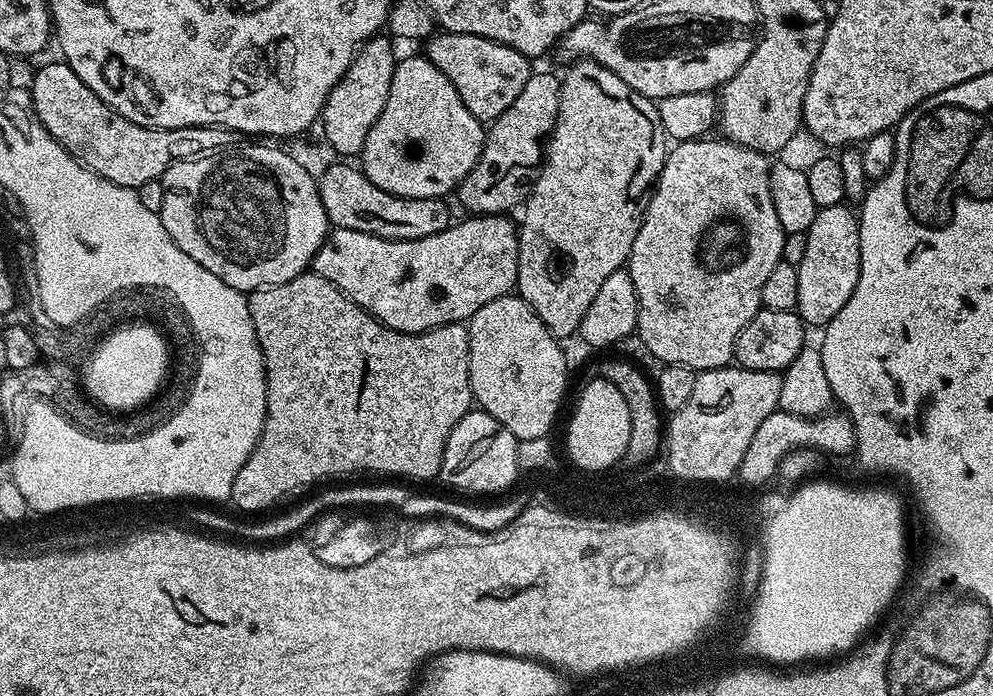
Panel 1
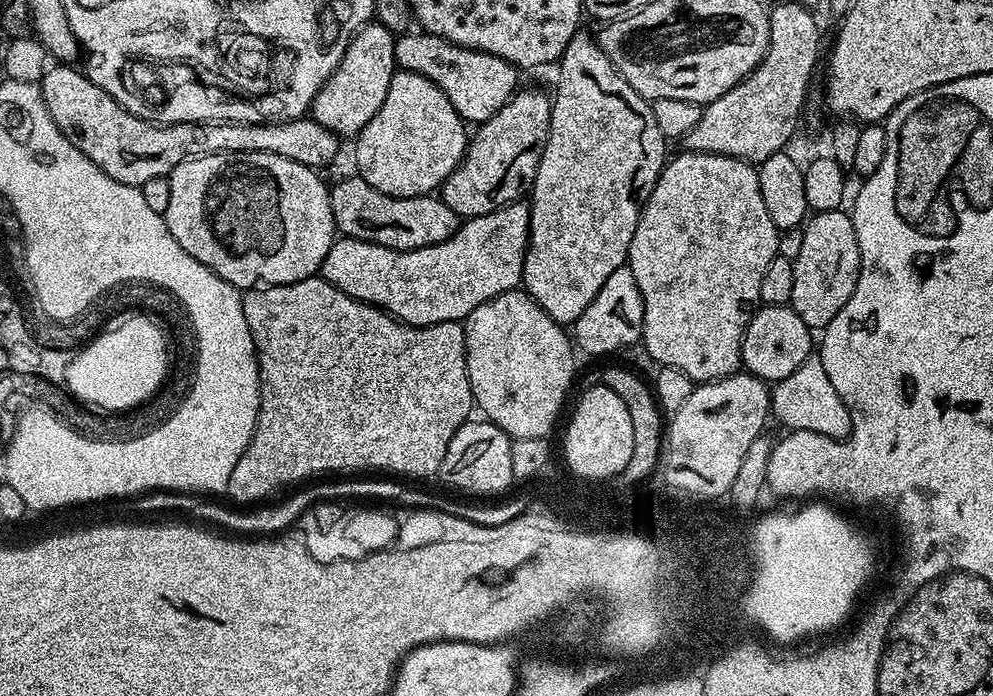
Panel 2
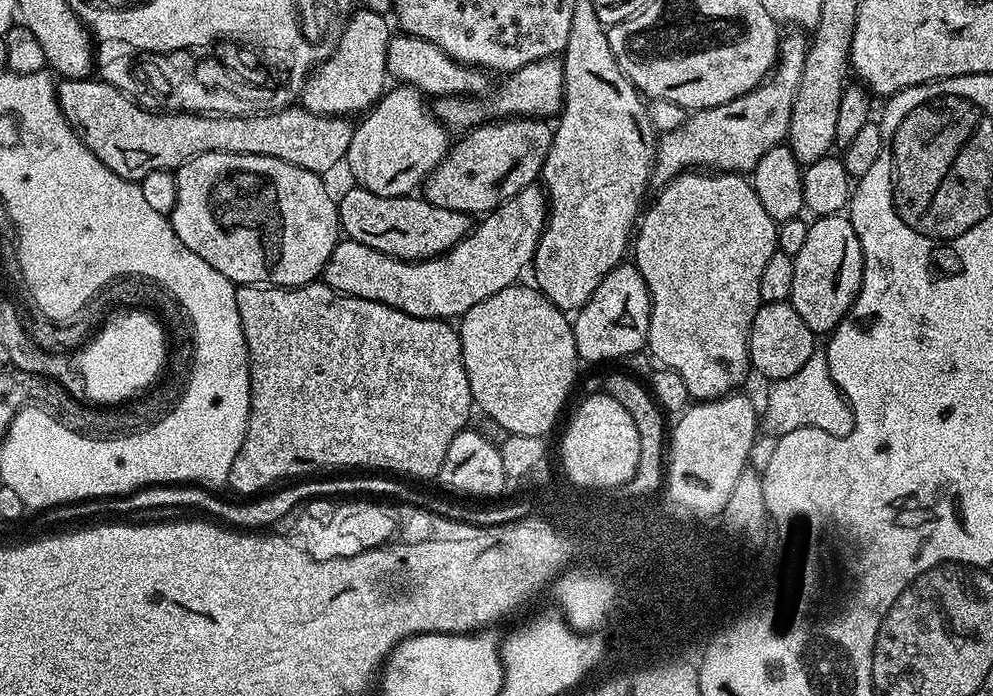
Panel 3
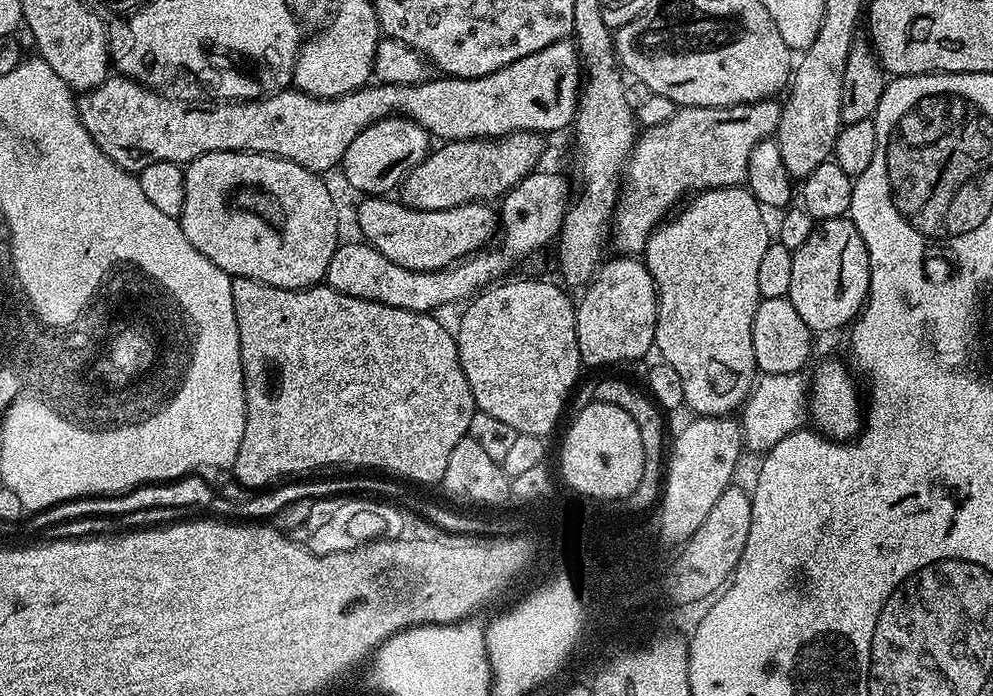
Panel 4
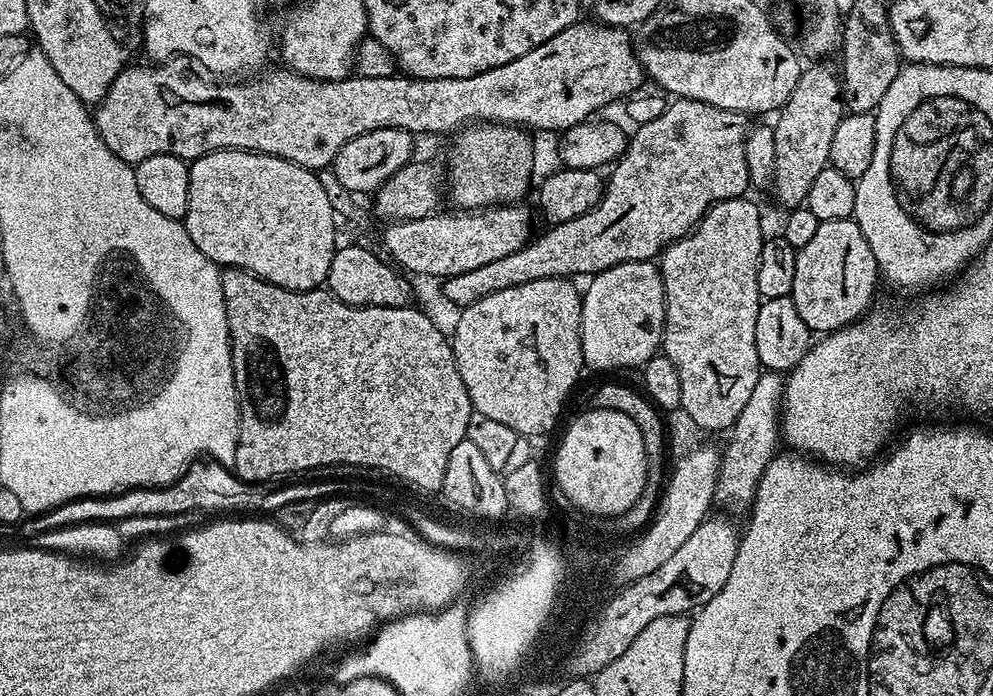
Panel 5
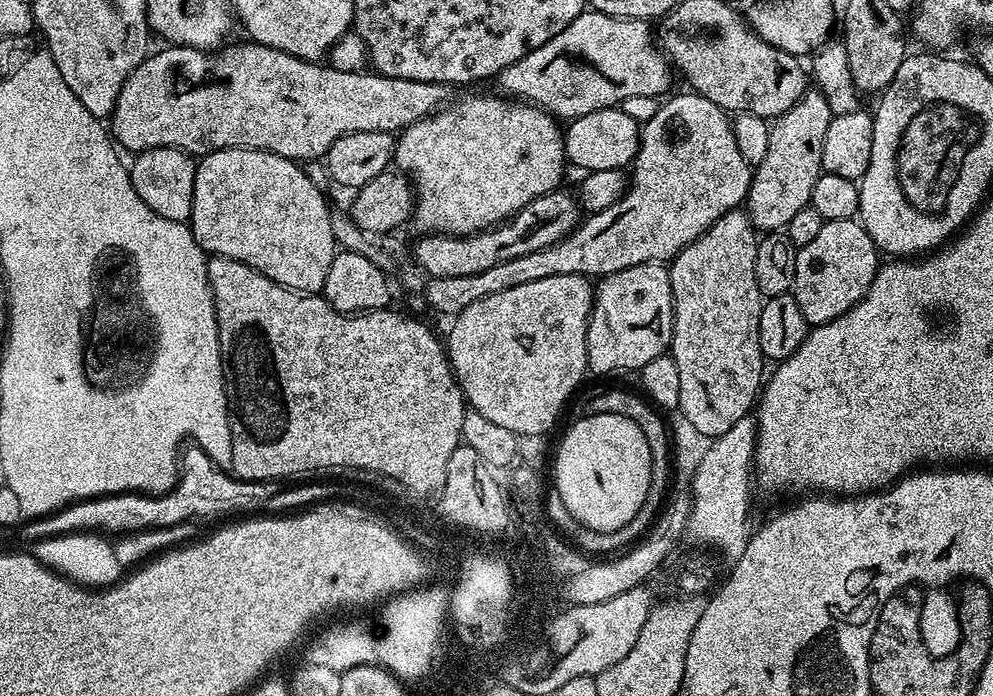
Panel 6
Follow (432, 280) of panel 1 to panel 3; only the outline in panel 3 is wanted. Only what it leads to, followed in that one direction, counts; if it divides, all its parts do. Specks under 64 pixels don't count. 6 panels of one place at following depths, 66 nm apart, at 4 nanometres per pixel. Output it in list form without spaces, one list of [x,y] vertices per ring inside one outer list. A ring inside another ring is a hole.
[[[539,183],[531,184],[487,213],[481,219],[484,221],[449,252],[430,260],[399,260],[362,246],[362,242],[341,239],[326,262],[322,280],[336,292],[373,300],[423,320],[459,318],[470,306],[498,294],[498,290],[506,290],[523,277],[523,272],[525,275],[547,218],[547,195]]]

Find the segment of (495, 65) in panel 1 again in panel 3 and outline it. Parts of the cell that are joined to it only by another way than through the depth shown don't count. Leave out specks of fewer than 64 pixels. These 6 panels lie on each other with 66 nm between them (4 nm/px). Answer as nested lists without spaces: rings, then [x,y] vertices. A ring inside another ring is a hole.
[[[407,34],[389,35],[386,46],[386,66],[389,77],[393,81],[404,86],[417,88],[428,98],[439,98],[441,96],[480,98],[489,91],[488,79],[490,76],[485,69],[472,68],[468,64],[450,58],[450,54],[438,50],[438,46],[434,46],[434,42],[430,42],[426,38]]]

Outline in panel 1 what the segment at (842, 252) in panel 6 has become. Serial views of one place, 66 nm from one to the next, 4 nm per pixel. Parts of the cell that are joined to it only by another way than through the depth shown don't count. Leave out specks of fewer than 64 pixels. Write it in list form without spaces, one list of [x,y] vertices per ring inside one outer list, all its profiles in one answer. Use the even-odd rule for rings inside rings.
[[[847,203],[817,211],[814,222],[806,232],[806,254],[802,254],[802,262],[796,265],[796,269],[798,270],[798,302],[795,311],[799,312],[805,325],[829,324],[834,314],[838,314],[838,310],[842,310],[842,306],[850,302],[850,294],[854,294],[854,286],[858,286],[860,277],[860,221],[857,213]]]

